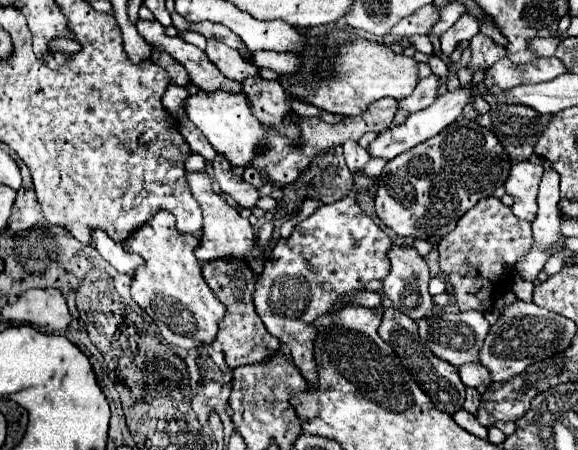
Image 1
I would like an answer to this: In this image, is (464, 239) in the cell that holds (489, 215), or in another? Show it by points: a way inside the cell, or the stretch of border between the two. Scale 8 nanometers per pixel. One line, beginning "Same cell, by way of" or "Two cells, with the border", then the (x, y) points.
Same cell, by way of (479, 225)

